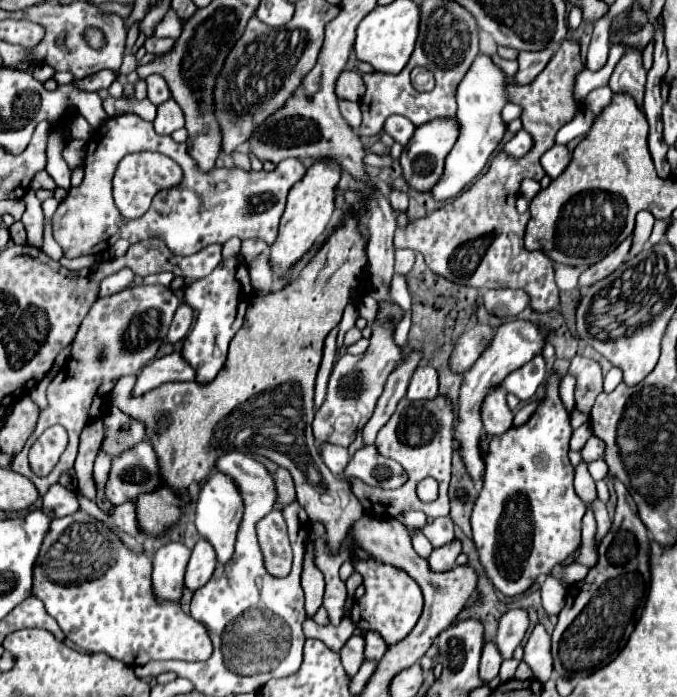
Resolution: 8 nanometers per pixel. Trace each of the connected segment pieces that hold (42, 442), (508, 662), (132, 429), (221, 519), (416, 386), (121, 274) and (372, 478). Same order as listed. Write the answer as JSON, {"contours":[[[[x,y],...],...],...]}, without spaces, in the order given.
{"contours":[[[[60,425],[46,429],[30,449],[30,467],[36,475],[48,475],[66,447],[66,431]]],[[[504,659],[502,661],[502,667],[500,667],[500,677],[502,677],[502,681],[510,681],[510,679],[514,679],[514,673],[516,673],[516,667],[518,667],[518,659]]],[[[106,407],[104,415],[104,439],[100,451],[108,453],[110,459],[122,455],[124,451],[132,449],[140,441],[146,439],[146,425],[138,419],[132,419],[118,407]]],[[[212,475],[202,491],[200,491],[200,499],[198,499],[198,507],[196,507],[196,529],[200,533],[200,537],[204,537],[214,553],[216,553],[216,561],[220,565],[228,563],[232,559],[234,553],[234,539],[236,539],[236,527],[240,525],[240,515],[244,513],[242,503],[240,503],[240,493],[236,491],[236,483],[232,483],[228,477],[224,475]]],[[[420,365],[408,385],[408,399],[432,399],[438,395],[438,373],[430,365]]],[[[129,268],[120,269],[116,275],[110,275],[108,279],[104,279],[100,283],[100,289],[98,289],[98,295],[100,297],[108,297],[108,295],[114,295],[118,291],[122,291],[128,283],[134,281],[134,273]]],[[[374,445],[358,449],[350,459],[350,463],[346,465],[344,475],[357,477],[366,485],[382,487],[382,489],[396,489],[404,481],[408,481],[408,475],[400,467],[400,463],[382,457]]]]}

